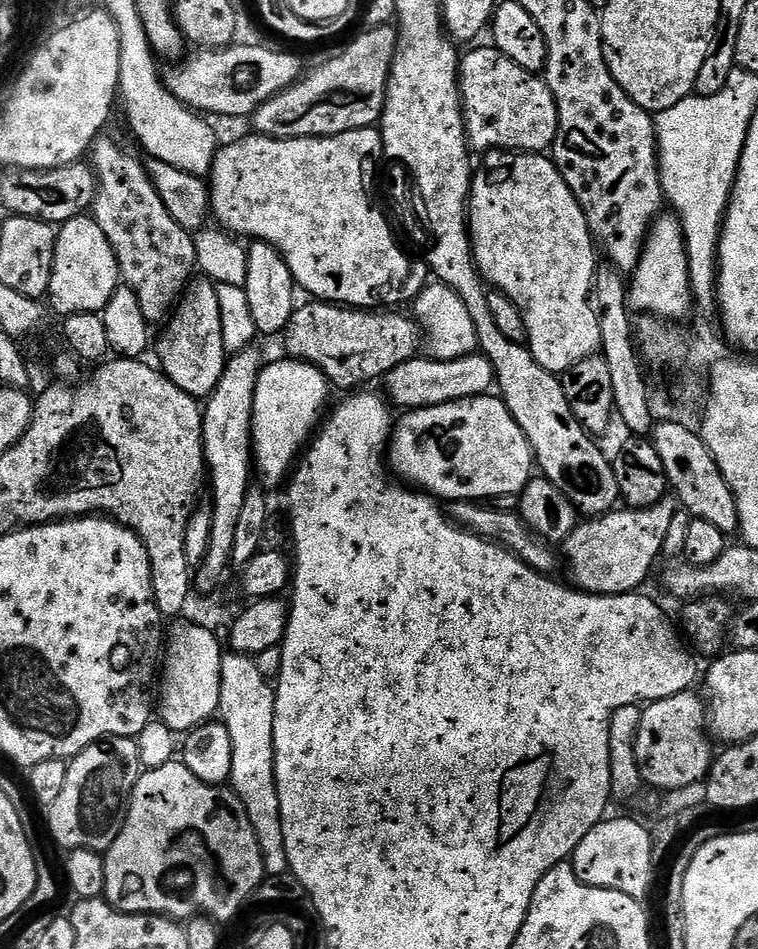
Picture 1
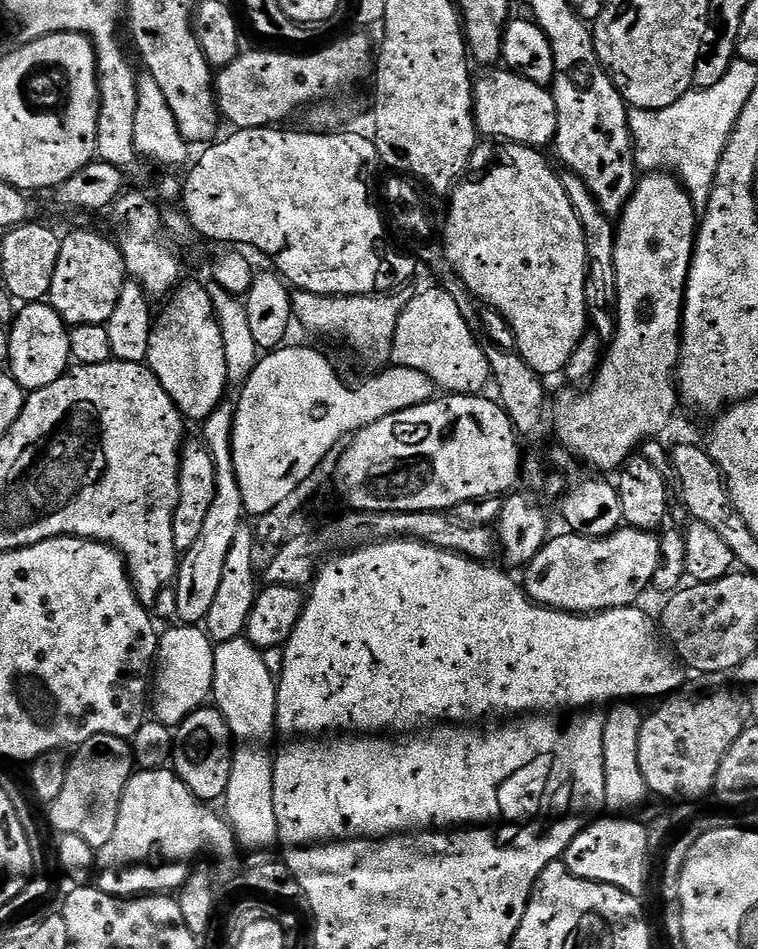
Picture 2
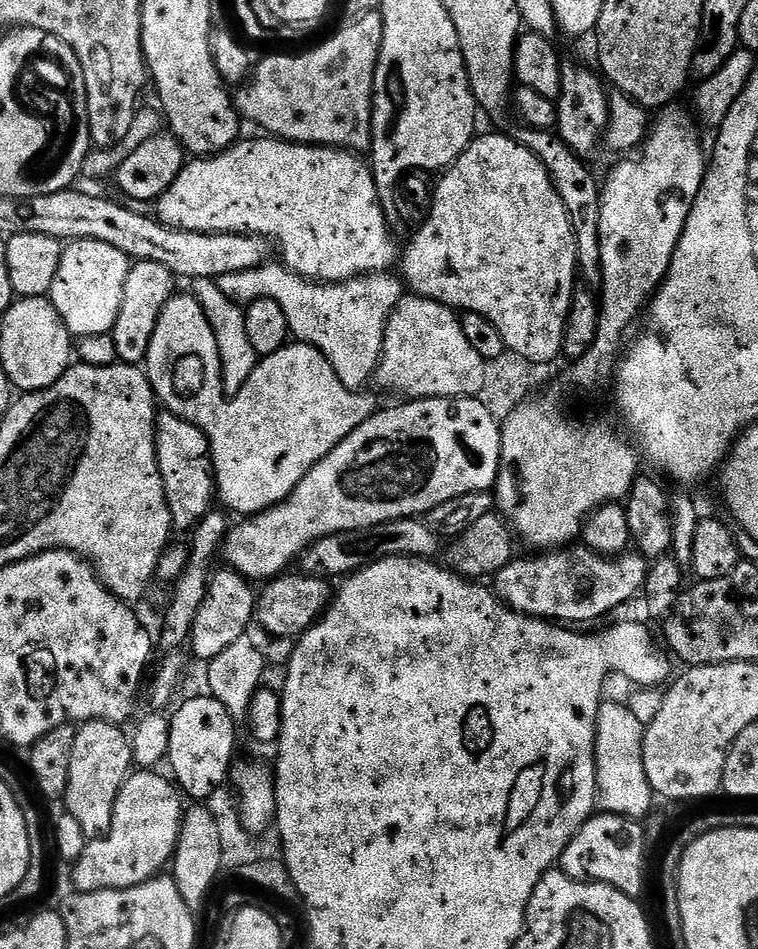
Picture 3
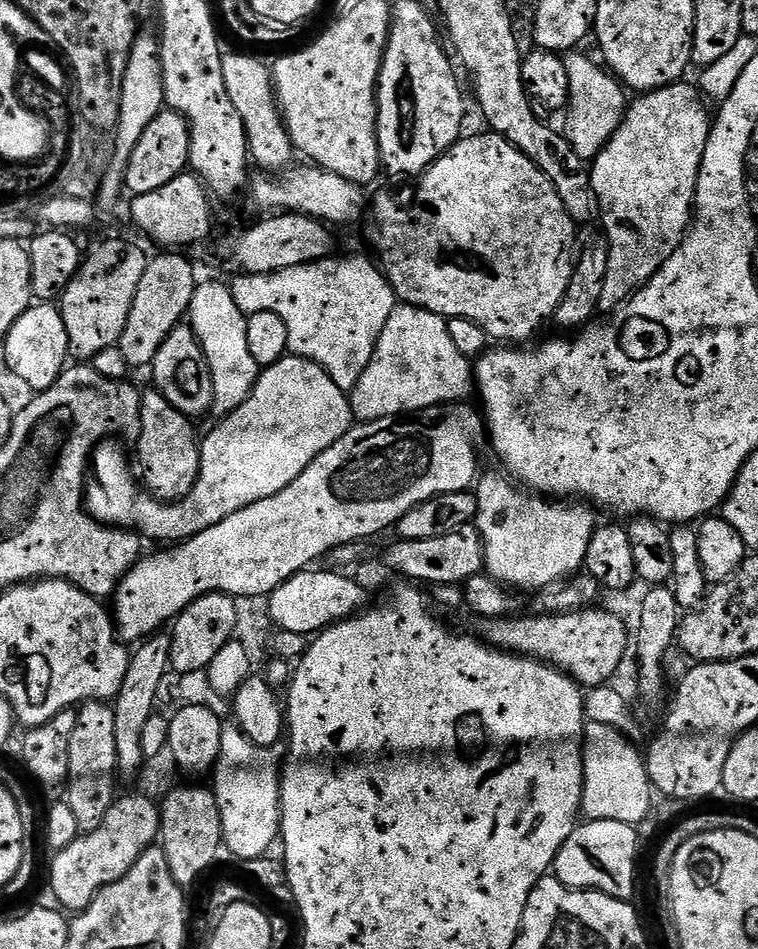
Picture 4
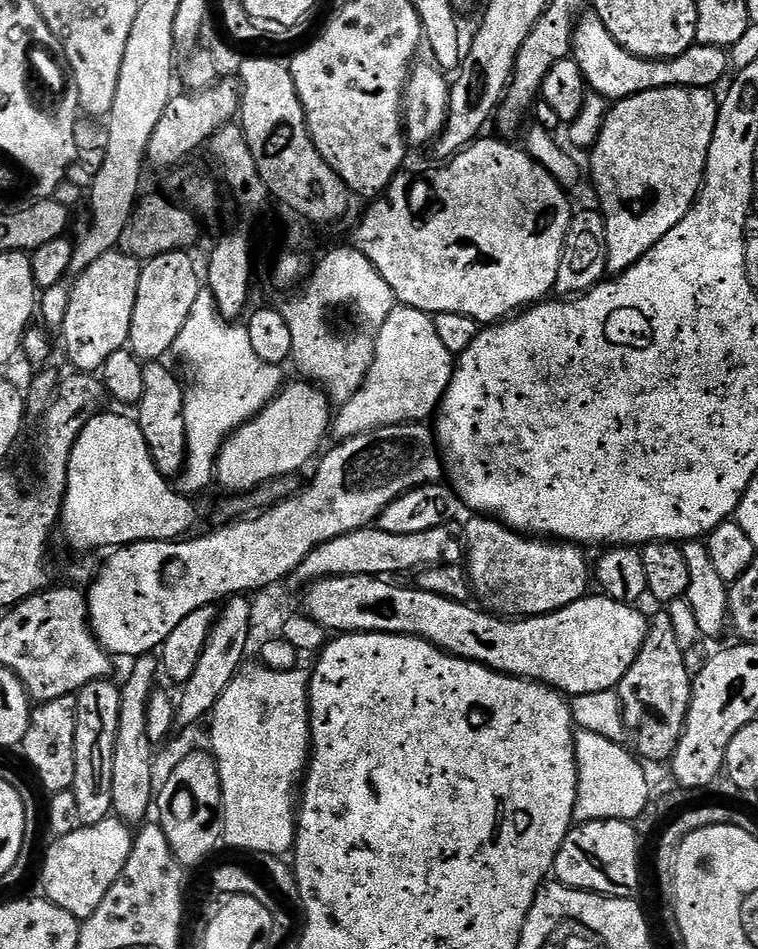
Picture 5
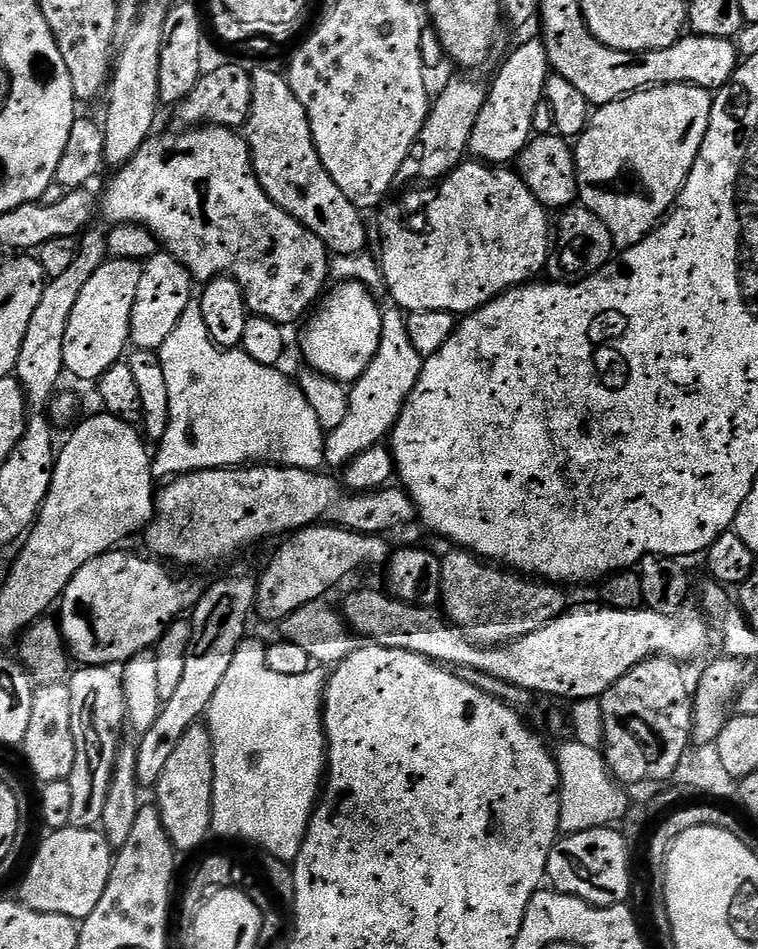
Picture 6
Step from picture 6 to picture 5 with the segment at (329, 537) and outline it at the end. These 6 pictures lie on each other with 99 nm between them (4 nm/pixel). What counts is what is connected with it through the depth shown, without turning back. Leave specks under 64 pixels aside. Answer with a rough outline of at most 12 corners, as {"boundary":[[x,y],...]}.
{"boundary":[[448,526],[342,534],[306,554],[295,579],[456,566]]}

